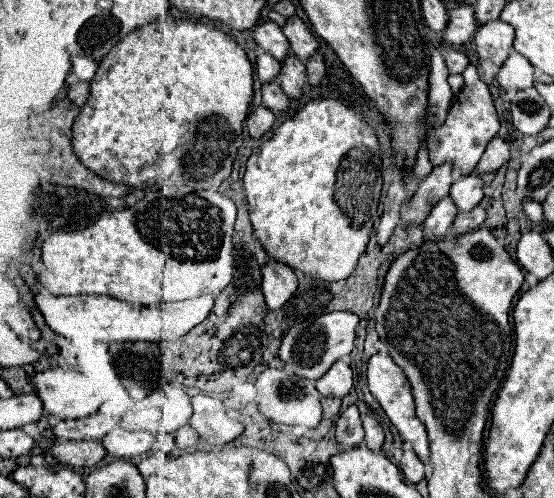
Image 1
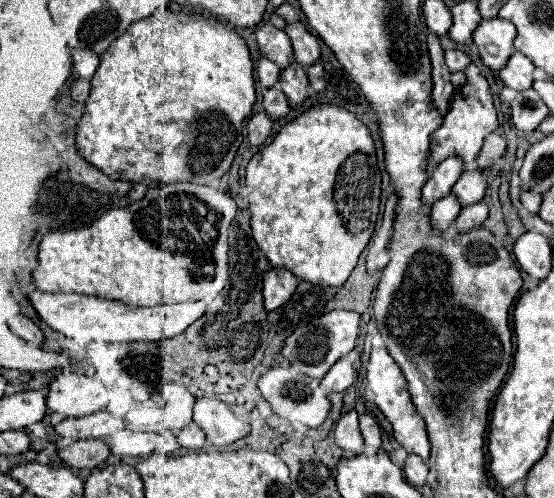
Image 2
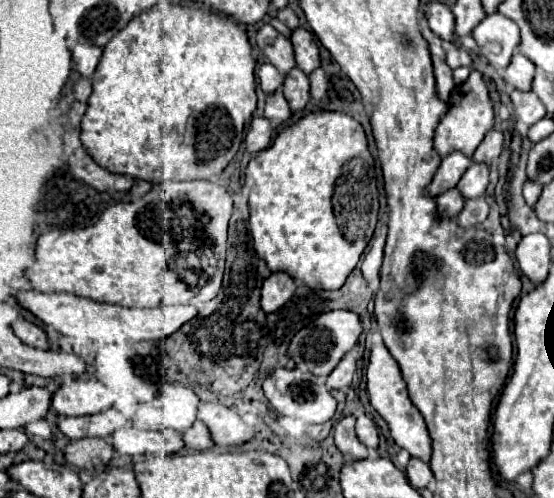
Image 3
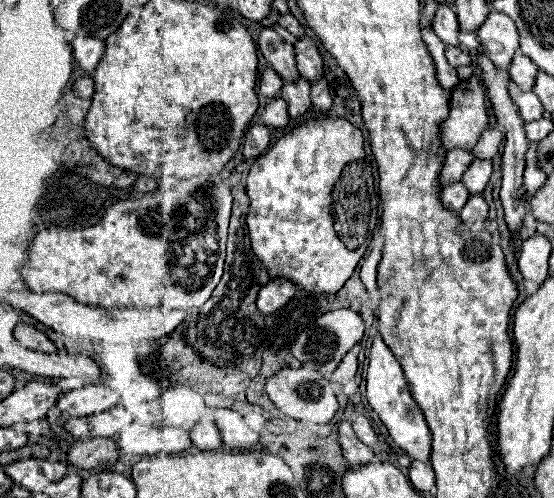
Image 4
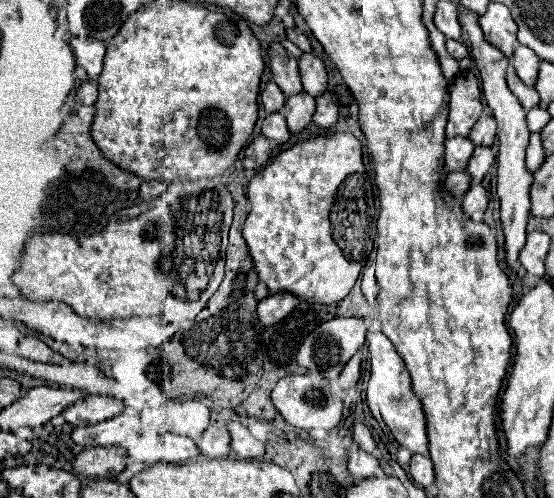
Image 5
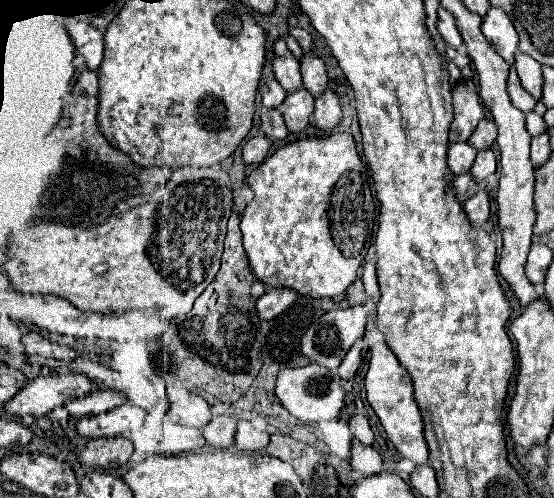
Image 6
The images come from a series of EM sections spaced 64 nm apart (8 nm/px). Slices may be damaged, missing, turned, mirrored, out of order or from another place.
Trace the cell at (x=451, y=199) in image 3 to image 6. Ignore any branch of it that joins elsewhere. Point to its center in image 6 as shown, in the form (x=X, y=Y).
(x=466, y=187)

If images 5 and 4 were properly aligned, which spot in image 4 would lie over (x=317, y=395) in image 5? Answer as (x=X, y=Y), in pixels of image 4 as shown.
(x=316, y=387)

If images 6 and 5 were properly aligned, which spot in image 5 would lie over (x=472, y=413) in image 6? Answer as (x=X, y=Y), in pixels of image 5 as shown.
(x=471, y=405)

